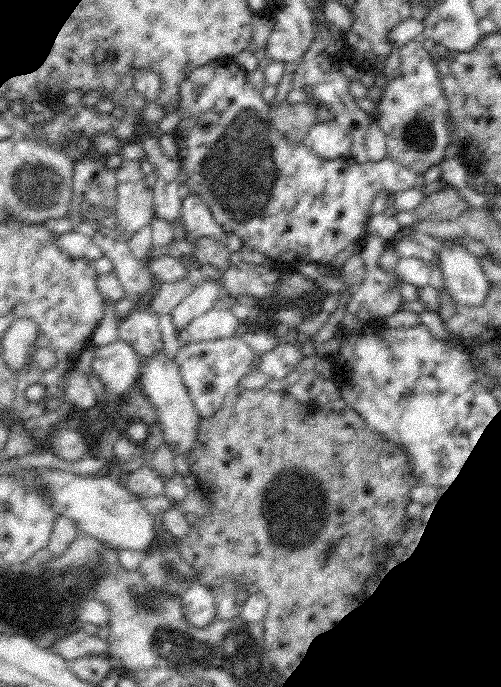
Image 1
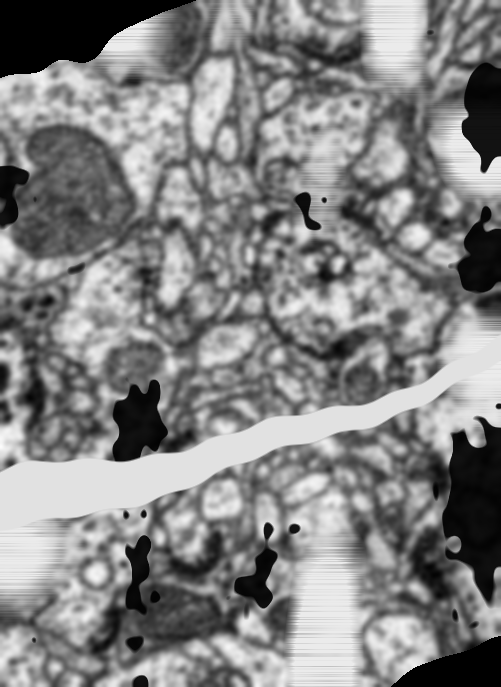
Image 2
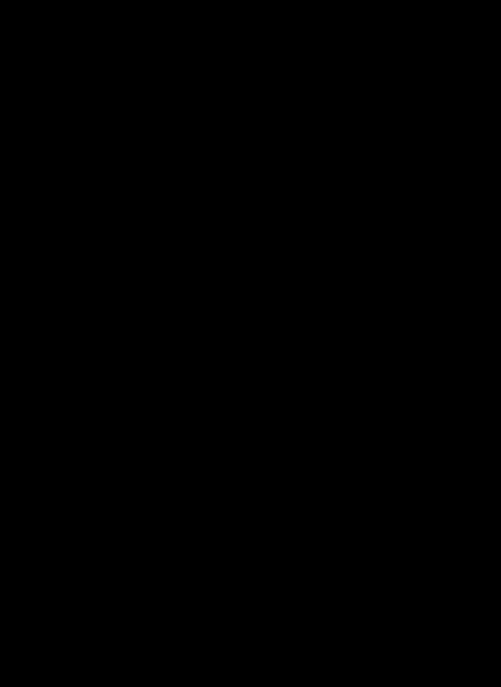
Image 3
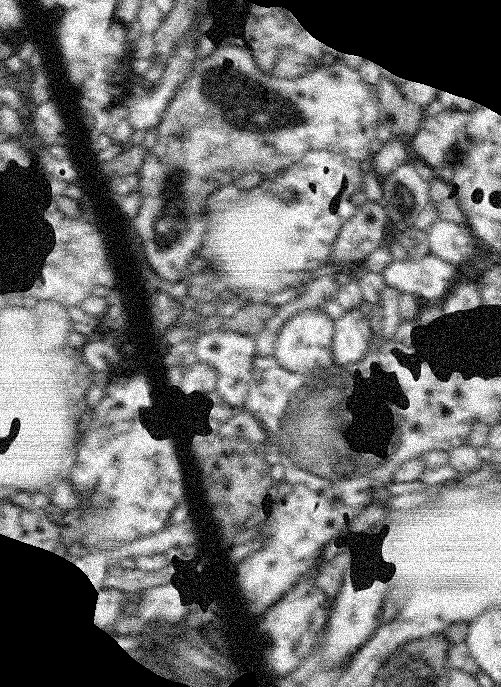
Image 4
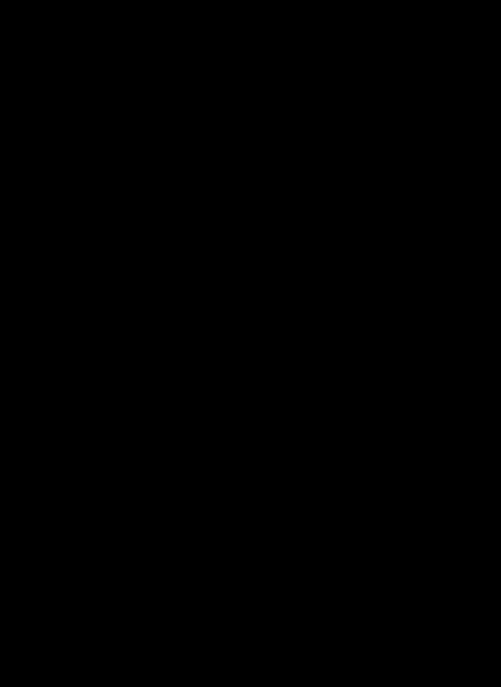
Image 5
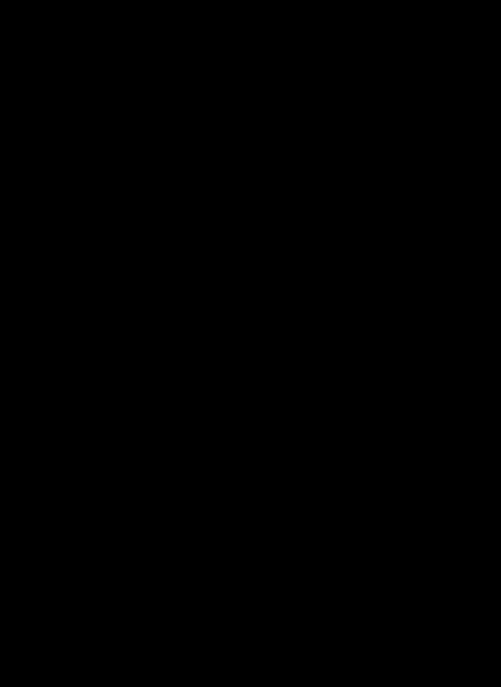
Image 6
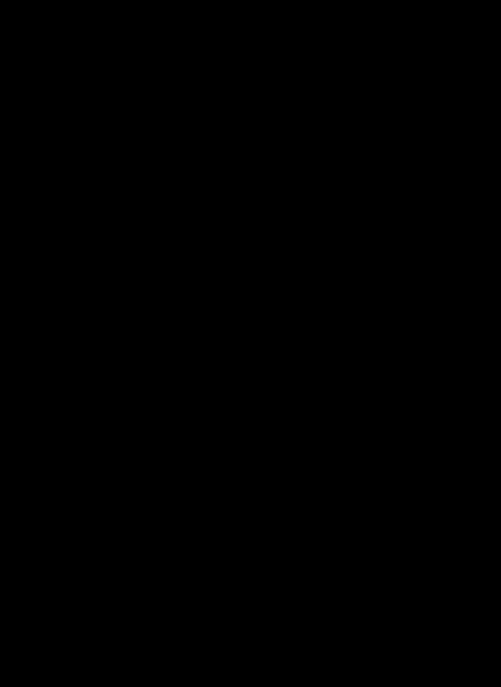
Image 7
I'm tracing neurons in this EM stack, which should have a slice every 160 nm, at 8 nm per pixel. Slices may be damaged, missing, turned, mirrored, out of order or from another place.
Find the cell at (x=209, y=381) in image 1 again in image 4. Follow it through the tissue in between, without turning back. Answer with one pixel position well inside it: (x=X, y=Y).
(x=229, y=351)

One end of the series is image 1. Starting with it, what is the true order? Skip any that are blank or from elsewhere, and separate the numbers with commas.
1, 4, 2

